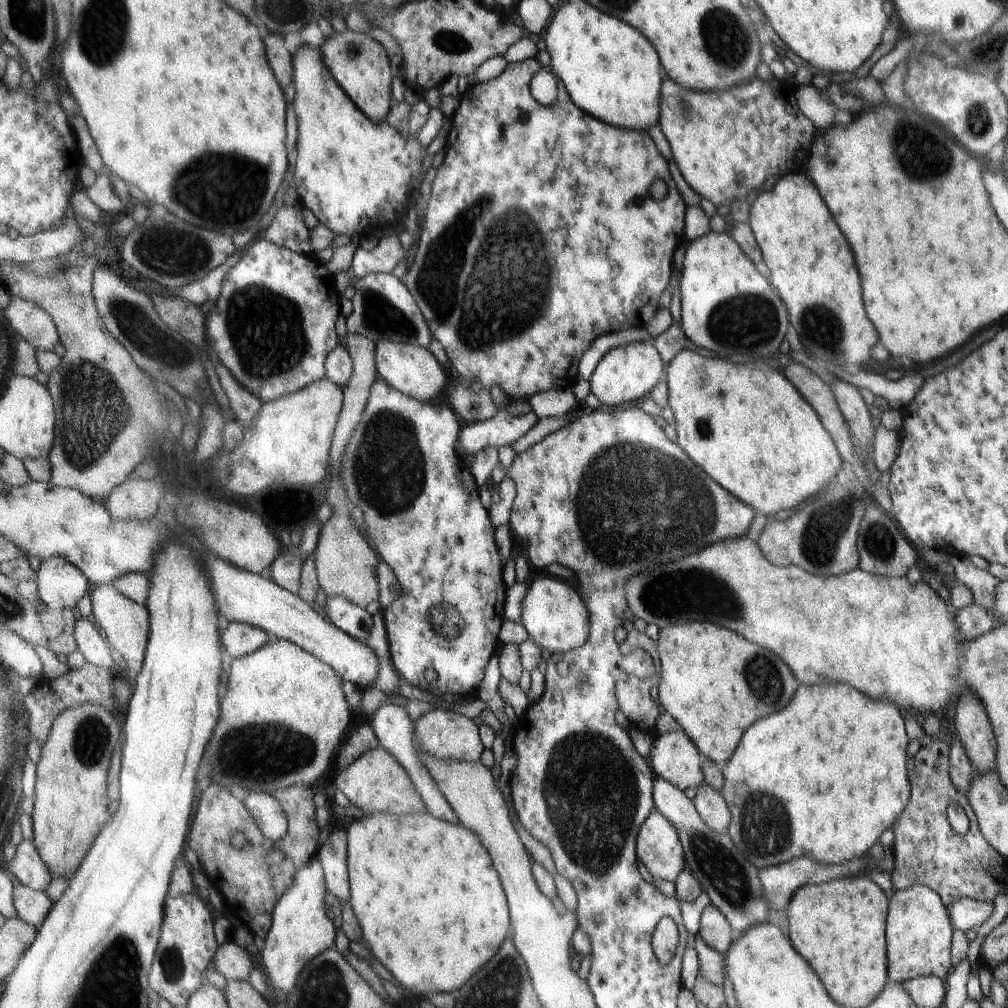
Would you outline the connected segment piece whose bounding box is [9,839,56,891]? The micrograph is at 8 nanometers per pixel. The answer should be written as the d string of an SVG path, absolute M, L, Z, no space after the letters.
M30 839L23 840L19 845L19 853L15 861L10 862L12 872L20 882L37 891L50 888L56 877L48 863L44 860L40 849Z

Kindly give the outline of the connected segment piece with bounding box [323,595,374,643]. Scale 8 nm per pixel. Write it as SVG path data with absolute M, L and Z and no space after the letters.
M332 595L327 597L326 606L323 608L329 616L329 620L338 625L344 632L350 633L365 643L370 640L372 628L374 628L374 615L366 608L357 605L349 598Z

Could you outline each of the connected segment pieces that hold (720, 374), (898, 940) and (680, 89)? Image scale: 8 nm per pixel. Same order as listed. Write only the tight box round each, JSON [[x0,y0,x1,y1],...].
[[668,346,845,518],[885,884,954,983],[662,77,817,207]]

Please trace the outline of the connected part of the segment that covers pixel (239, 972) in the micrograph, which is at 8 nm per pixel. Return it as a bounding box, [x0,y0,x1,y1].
[215,939,254,981]

